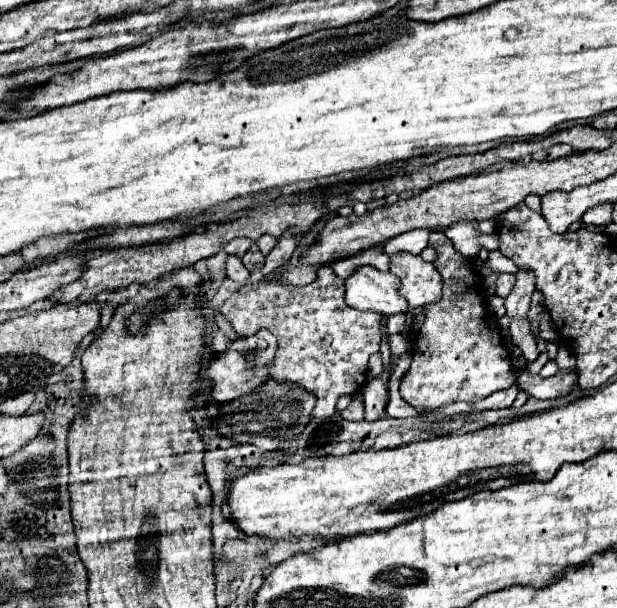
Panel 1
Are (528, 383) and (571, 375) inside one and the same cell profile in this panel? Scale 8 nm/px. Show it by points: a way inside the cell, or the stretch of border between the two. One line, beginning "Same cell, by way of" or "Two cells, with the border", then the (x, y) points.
Same cell, by way of (531, 387), (558, 386)

